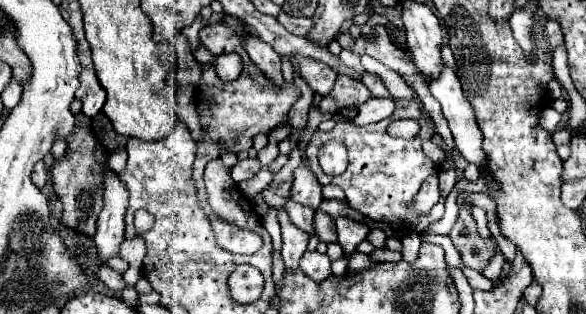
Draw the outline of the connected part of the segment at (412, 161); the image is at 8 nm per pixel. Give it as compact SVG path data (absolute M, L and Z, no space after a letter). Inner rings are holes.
M417 98L411 100L395 100L395 112L381 122L369 124L369 126L355 126L351 122L339 122L335 124L335 128L331 132L325 132L325 136L333 136L333 138L343 138L347 152L349 152L349 166L341 176L327 176L319 162L317 162L317 152L313 148L313 144L319 148L319 144L323 142L323 132L317 130L313 134L313 142L307 146L307 158L309 158L309 166L315 172L317 180L325 186L325 184L337 184L343 188L343 192L347 194L347 202L349 206L353 206L355 210L359 210L363 216L371 218L371 220L383 220L383 222L413 222L419 216L417 214L407 214L407 206L411 204L413 196L419 192L423 180L435 172L439 172L439 166L435 162L431 162L423 148L421 142L433 136L433 126L429 124L429 120L423 114L421 102ZM401 118L413 118L419 120L421 124L421 132L417 138L413 140L403 140L403 138L391 138L387 134L387 126L393 120L401 120Z

